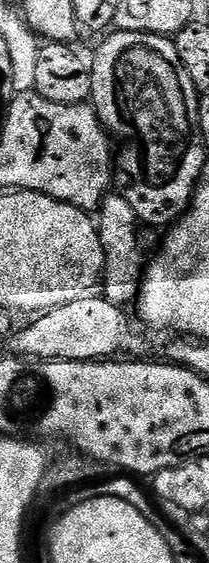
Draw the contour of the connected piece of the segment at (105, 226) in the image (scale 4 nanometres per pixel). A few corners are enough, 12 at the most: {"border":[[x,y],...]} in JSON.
{"border":[[122,194],[98,209],[102,295],[137,299],[146,267],[142,225]]}

